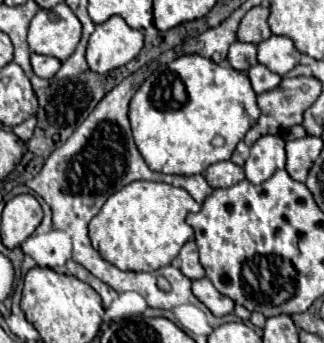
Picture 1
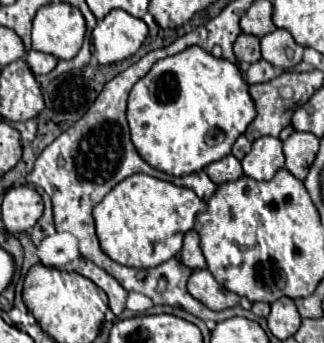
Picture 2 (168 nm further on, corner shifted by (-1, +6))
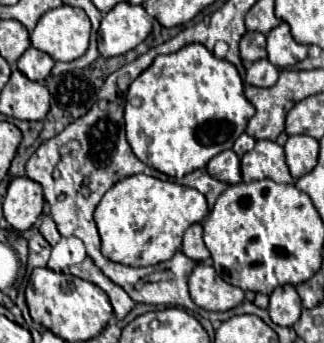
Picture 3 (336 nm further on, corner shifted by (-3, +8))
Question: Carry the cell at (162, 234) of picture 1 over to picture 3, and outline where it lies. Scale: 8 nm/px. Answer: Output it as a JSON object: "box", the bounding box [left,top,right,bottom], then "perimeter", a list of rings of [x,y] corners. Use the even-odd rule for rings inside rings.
{"box":[95,174,207,266],"perimeter":[[[133,174],[107,190],[95,208],[101,252],[105,258],[125,266],[155,266],[173,258],[173,254],[181,248],[185,230],[191,224],[203,222],[207,214],[207,200],[201,192],[195,192],[195,188],[147,174]]]}

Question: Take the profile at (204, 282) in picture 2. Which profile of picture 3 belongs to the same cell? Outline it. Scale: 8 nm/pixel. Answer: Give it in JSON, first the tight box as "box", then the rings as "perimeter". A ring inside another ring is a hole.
{"box":[189,264,245,312],"perimeter":[[[197,264],[189,276],[189,292],[199,308],[211,312],[225,312],[239,306],[245,298],[243,290],[227,284],[217,276],[211,264]]]}

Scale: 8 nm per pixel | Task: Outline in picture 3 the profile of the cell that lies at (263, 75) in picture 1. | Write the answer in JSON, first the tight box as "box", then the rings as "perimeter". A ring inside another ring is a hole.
{"box":[247,58,279,88],"perimeter":[[[267,58],[257,60],[247,68],[247,82],[259,88],[269,88],[271,84],[275,84],[277,76],[279,76],[279,68],[275,68]]]}

